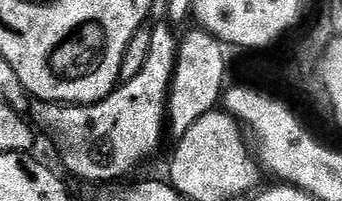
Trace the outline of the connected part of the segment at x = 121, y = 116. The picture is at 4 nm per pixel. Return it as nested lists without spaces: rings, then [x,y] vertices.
[[[169,24],[153,26],[150,29],[150,34],[152,35],[152,47],[148,47],[148,59],[144,59],[144,67],[140,67],[140,75],[136,75],[136,79],[131,81],[122,81],[121,84],[115,88],[114,92],[106,96],[102,101],[96,102],[94,105],[65,105],[57,101],[39,101],[37,99],[31,100],[28,105],[29,120],[39,134],[42,133],[47,137],[48,140],[54,144],[54,149],[58,152],[58,157],[62,160],[62,165],[71,173],[74,177],[79,177],[82,181],[102,181],[98,183],[109,183],[115,179],[125,178],[125,173],[130,173],[133,171],[137,165],[142,165],[158,148],[162,145],[162,128],[165,130],[168,125],[168,98],[170,96],[170,82],[174,79],[174,65],[178,62],[178,46],[180,44],[179,34],[174,34],[172,30],[169,29],[171,26]]]

